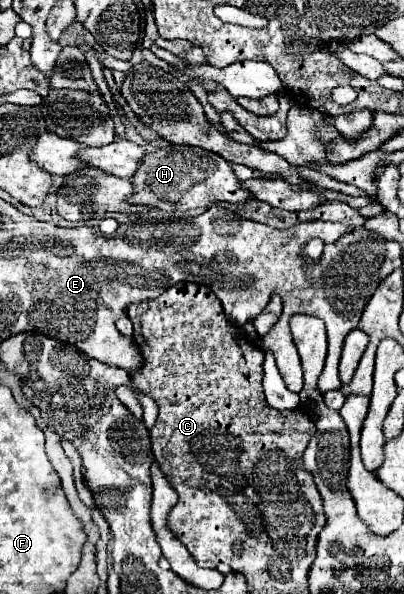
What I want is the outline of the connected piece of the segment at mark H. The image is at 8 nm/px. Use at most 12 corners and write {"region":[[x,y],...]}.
{"region":[[196,147],[142,157],[126,199],[162,211],[250,197],[228,161]]}

